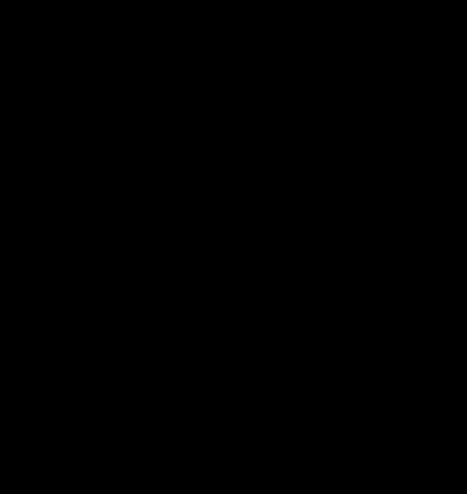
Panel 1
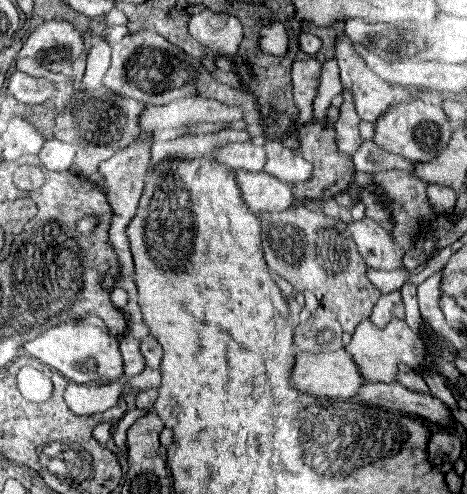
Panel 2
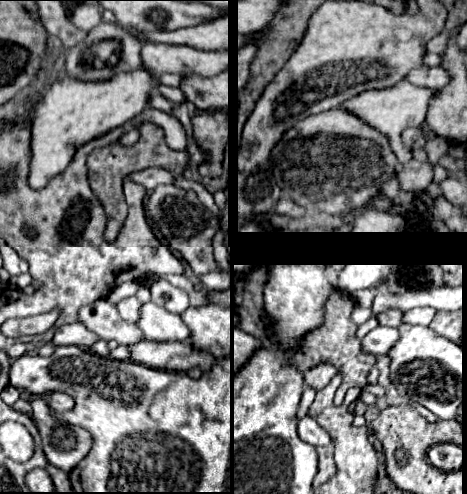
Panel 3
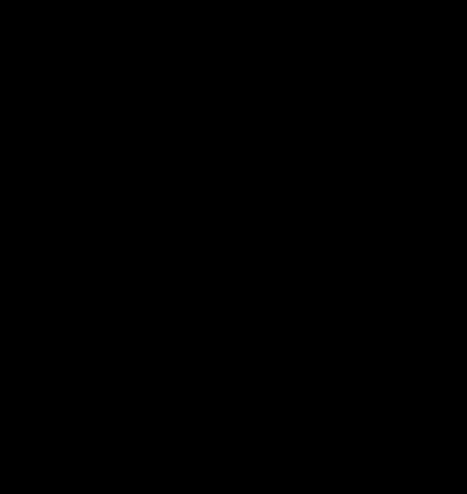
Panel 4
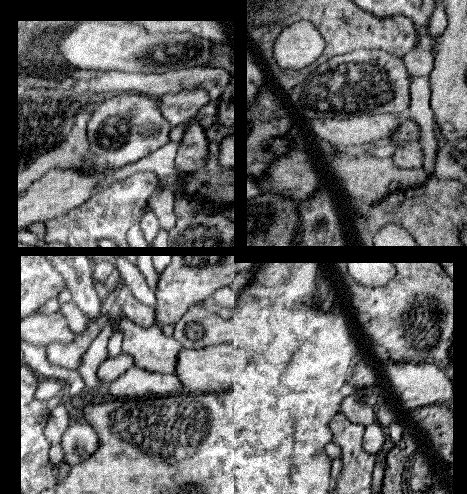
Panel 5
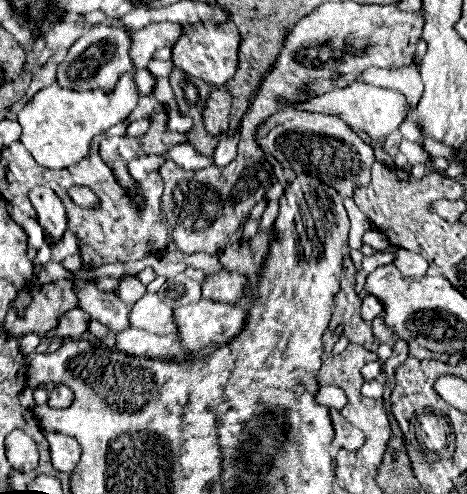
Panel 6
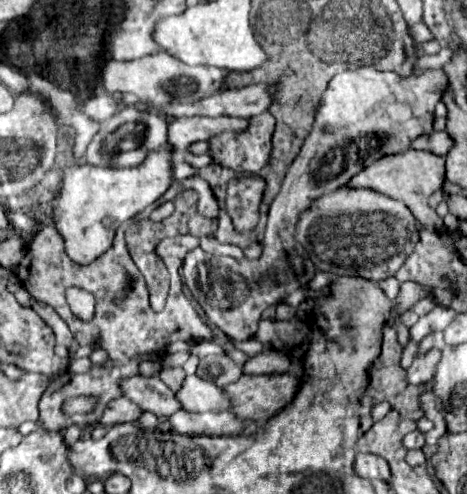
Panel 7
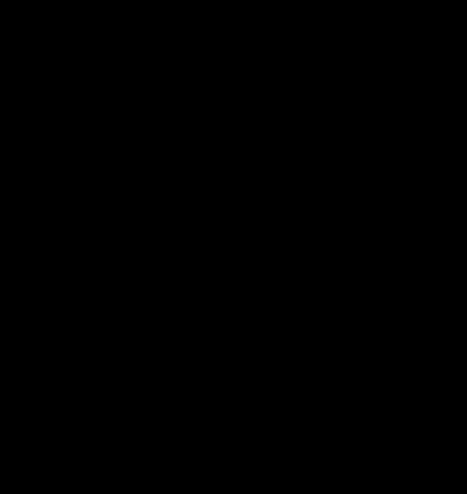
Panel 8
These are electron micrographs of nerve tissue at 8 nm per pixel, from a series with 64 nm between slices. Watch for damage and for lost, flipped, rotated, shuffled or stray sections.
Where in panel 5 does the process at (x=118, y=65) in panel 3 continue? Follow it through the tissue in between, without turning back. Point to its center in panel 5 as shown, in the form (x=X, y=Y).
(x=125, y=132)

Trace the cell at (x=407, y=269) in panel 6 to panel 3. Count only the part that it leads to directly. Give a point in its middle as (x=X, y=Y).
(x=422, y=317)

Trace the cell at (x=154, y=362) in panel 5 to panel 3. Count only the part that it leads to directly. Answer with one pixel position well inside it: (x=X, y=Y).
(x=154, y=323)

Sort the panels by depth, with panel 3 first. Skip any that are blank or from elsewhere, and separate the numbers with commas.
3, 7, 6, 5, 2

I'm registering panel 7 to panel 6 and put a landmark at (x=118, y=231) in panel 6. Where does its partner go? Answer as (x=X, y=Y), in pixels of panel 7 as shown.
(x=142, y=316)

